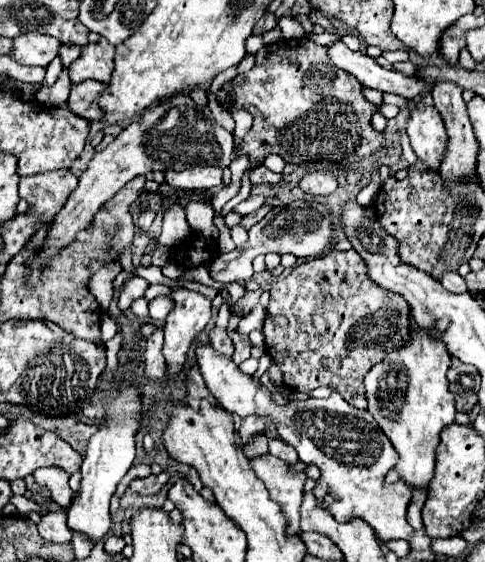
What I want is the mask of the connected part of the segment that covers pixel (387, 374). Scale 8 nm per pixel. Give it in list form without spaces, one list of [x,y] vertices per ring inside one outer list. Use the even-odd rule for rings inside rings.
[[[417,329],[417,333],[411,333],[409,343],[405,343],[399,351],[389,353],[381,363],[373,365],[369,375],[365,375],[365,389],[367,389],[367,401],[369,401],[367,411],[375,417],[375,421],[379,423],[383,433],[391,439],[397,455],[399,455],[399,461],[387,473],[385,483],[405,481],[405,485],[411,489],[427,489],[429,487],[433,473],[435,473],[435,457],[437,457],[435,449],[441,441],[439,435],[441,435],[443,427],[455,423],[455,415],[457,415],[455,401],[453,401],[453,395],[449,391],[449,381],[447,381],[449,361],[451,361],[451,355],[445,349],[445,345],[441,343],[441,339],[437,335],[431,337],[423,329]]]

